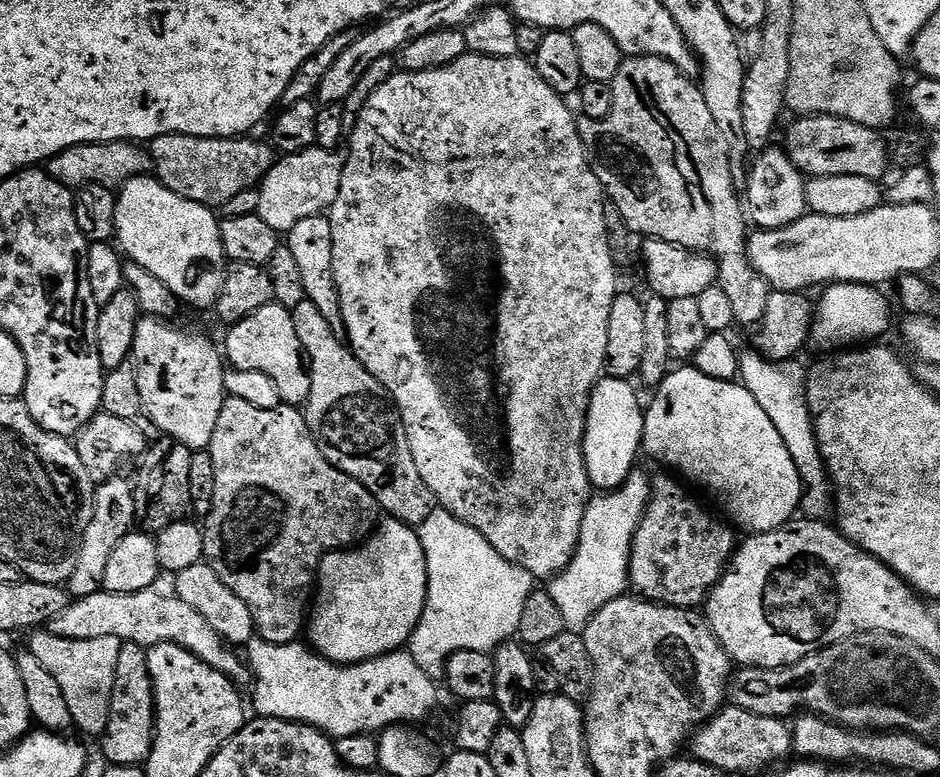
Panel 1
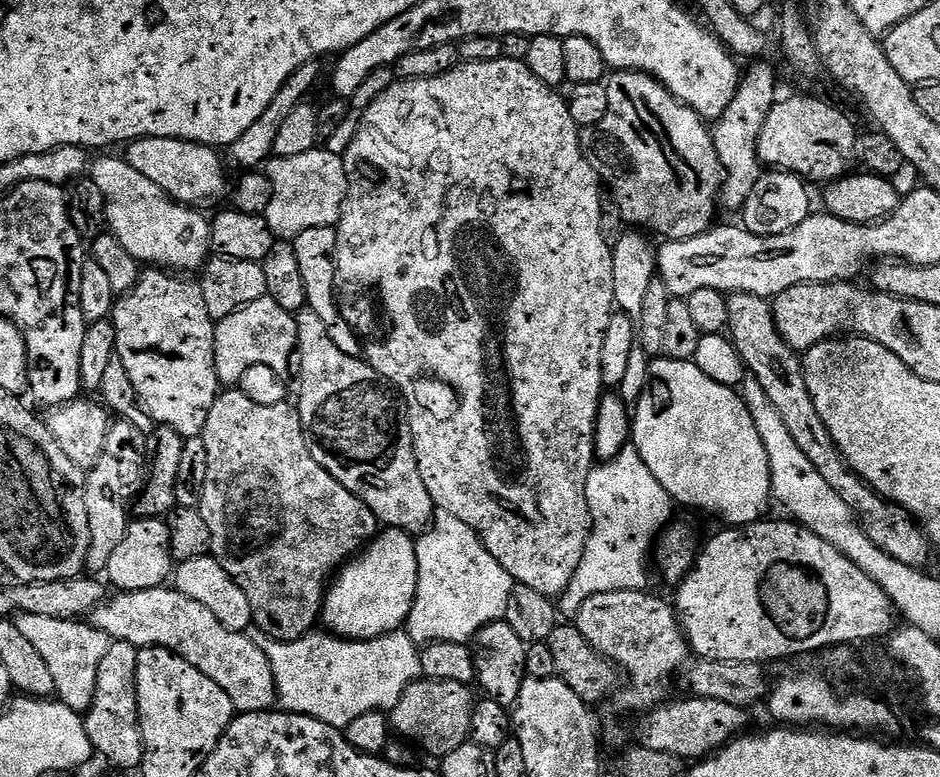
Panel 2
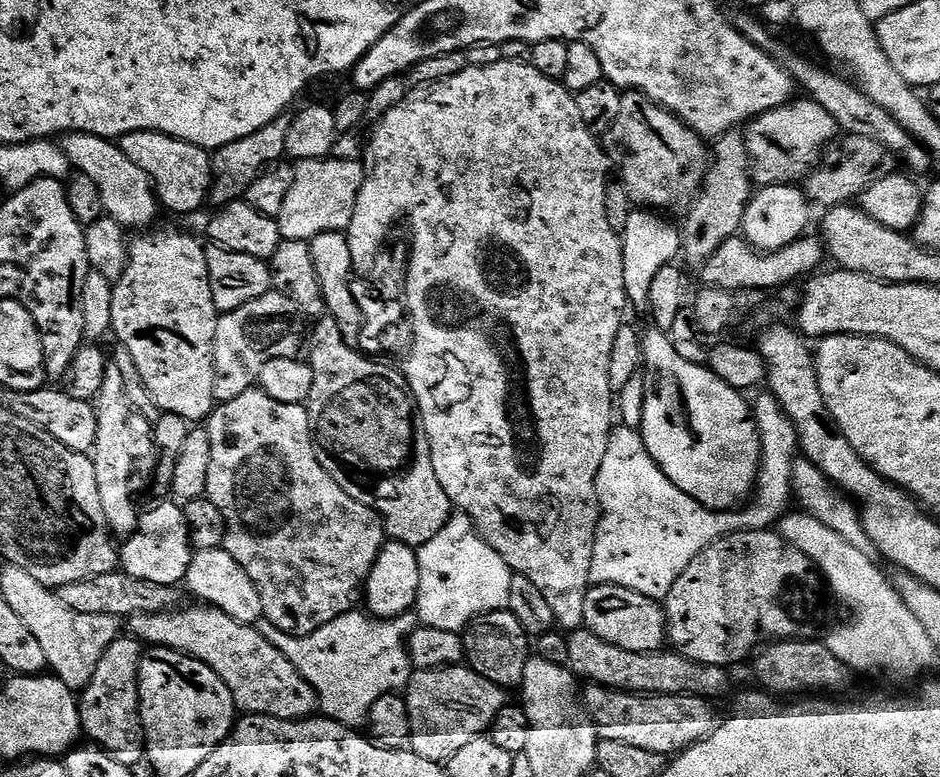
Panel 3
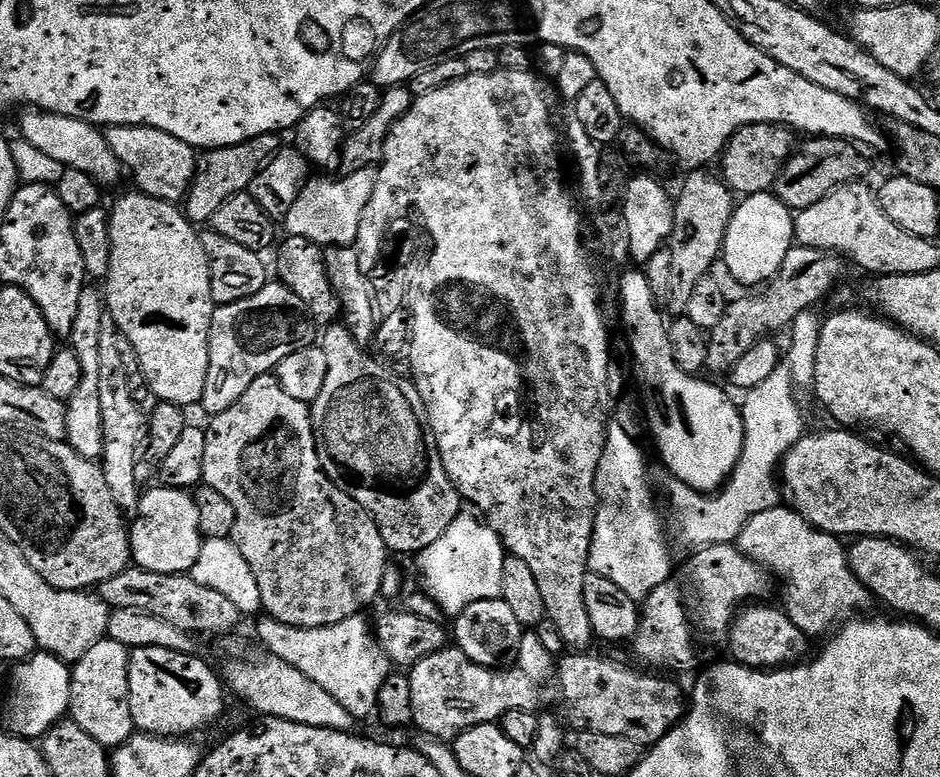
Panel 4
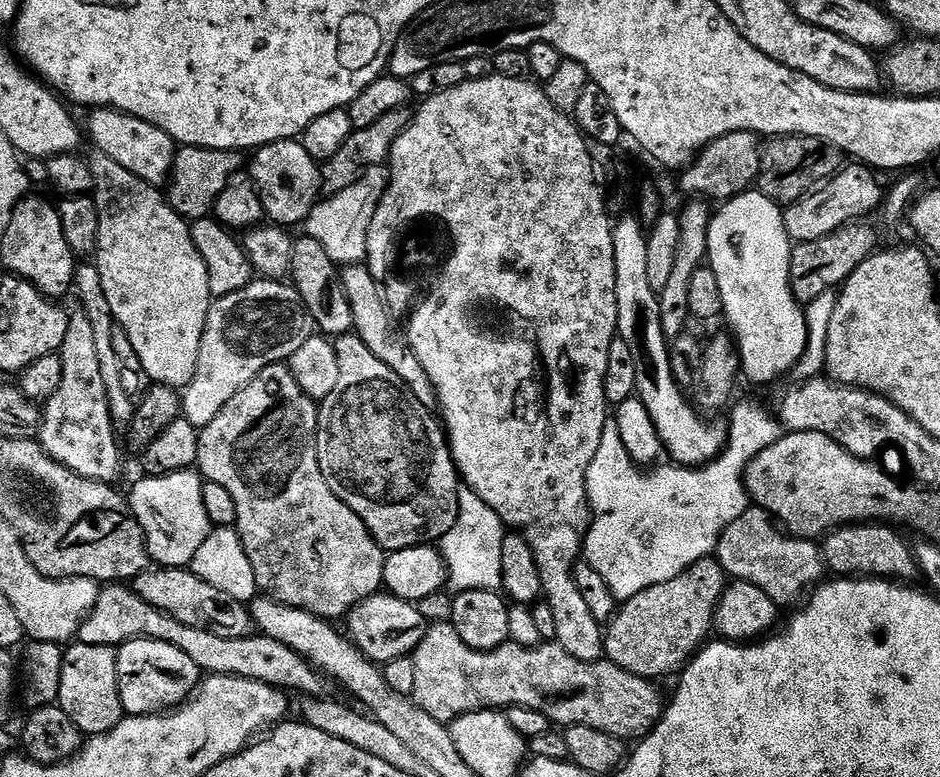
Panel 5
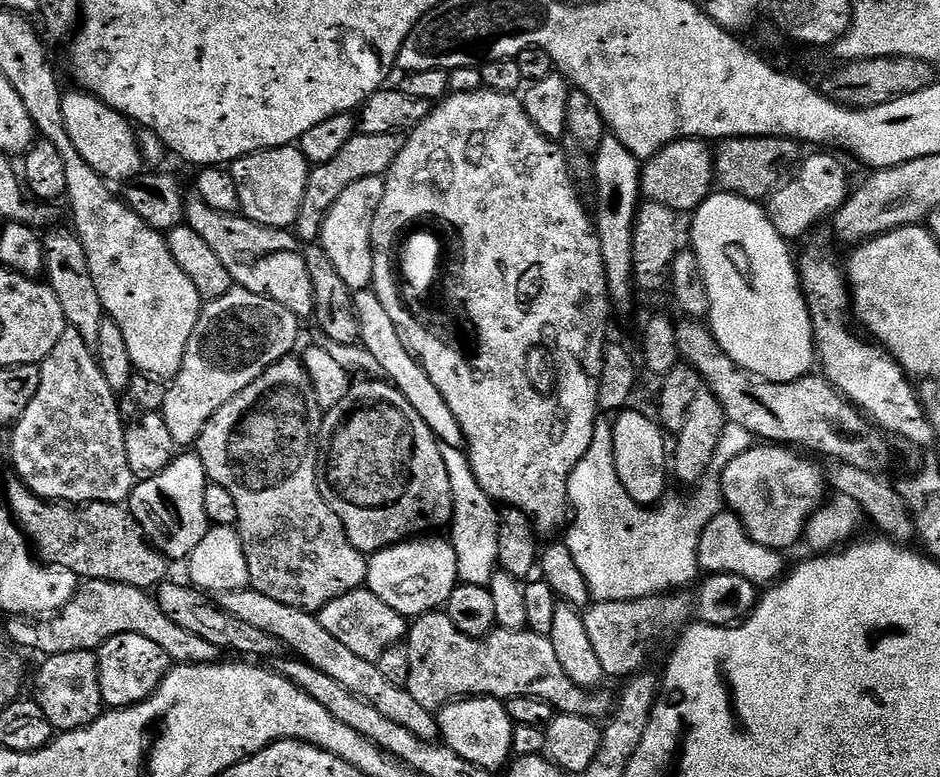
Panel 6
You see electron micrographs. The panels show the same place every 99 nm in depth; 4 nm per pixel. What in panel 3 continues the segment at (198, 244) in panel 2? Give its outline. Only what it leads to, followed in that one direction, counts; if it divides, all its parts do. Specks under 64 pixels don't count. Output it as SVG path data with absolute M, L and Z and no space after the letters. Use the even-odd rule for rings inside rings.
M73 132L63 137L62 147L73 169L79 175L91 178L94 186L98 186L105 213L113 216L119 224L124 225L125 229L140 227L143 229L148 226L143 224L148 224L155 218L158 199L152 181L141 168L130 162L130 158L126 158L126 154L122 154L119 143L85 132Z

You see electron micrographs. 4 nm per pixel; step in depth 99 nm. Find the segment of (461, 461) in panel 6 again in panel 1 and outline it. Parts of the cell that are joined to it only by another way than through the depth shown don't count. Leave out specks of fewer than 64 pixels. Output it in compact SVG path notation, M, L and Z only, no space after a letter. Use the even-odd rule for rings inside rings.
M439 506L433 507L432 513L426 518L426 522L418 525L418 531L420 533L420 541L422 542L422 550L426 550L428 593L426 594L426 606L422 610L422 618L418 622L416 629L412 631L410 651L414 662L418 662L418 666L422 666L422 670L426 670L426 674L436 678L443 673L445 662L454 653L461 652L462 650L474 650L475 652L492 654L495 653L499 644L509 643L519 633L520 623L522 622L522 610L526 607L526 598L530 598L530 594L534 591L534 578L529 572L522 570L522 566L502 558L502 554L498 554L498 550L494 550L494 546L490 546L490 542L486 542L486 538L482 534L478 534L478 530L474 530L474 526L470 526L467 520L459 520L453 512L447 512L445 508Z

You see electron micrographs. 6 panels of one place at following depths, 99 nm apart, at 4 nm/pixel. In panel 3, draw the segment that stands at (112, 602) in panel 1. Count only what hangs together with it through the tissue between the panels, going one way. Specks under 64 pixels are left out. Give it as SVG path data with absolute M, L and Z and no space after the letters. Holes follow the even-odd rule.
M211 606L184 607L177 607L171 612L140 613L138 616L131 617L131 635L145 645L185 652L187 656L193 656L195 660L201 660L203 664L210 666L210 670L214 670L220 675L222 682L226 682L236 707L241 713L253 716L273 716L279 720L306 720L317 711L318 701L314 689L304 681L302 674L290 662L290 658L283 656L264 637L259 627L238 622L230 618L230 614Z

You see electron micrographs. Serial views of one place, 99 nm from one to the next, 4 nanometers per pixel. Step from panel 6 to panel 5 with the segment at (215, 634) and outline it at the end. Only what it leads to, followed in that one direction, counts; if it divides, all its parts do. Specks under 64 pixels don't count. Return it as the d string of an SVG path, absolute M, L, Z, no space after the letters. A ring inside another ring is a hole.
M152 566L146 572L139 572L130 587L142 602L182 622L182 626L194 626L194 630L210 630L210 634L218 634L218 638L253 635L252 613L245 601L230 598L230 594L222 594L222 590L214 590L210 582L202 582L202 578L198 578L188 568Z

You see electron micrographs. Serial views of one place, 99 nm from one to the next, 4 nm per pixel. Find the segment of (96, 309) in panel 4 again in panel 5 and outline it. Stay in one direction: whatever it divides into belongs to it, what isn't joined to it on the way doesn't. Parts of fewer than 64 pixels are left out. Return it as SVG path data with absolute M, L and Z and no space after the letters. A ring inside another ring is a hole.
M82 310L68 318L66 338L59 350L62 380L58 390L43 405L38 425L38 443L46 455L75 476L112 484L120 476L120 444L116 441L118 425L112 419L108 395L98 366L98 349L94 347L94 326Z

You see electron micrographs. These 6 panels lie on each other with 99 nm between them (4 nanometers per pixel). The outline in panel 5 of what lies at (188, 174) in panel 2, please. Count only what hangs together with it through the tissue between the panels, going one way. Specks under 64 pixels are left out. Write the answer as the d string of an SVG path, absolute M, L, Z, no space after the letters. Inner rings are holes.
M98 108L89 111L87 115L88 132L86 128L86 136L87 139L89 136L96 143L95 151L99 155L114 158L114 162L118 162L118 166L122 166L122 170L130 170L130 174L134 174L142 182L153 186L163 185L171 177L172 164L176 160L178 145L161 128L146 122L142 118L134 118L124 112L117 112L115 108Z

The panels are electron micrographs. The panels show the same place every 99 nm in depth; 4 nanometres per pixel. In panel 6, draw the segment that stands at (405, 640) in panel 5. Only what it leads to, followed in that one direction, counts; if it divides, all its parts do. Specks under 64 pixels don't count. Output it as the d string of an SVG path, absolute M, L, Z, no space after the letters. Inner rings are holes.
M367 587L354 590L350 594L342 594L342 598L334 598L318 613L322 626L358 654L358 658L366 658L379 662L382 654L390 646L401 643L408 635L409 621L398 610L386 606L378 594L368 591Z

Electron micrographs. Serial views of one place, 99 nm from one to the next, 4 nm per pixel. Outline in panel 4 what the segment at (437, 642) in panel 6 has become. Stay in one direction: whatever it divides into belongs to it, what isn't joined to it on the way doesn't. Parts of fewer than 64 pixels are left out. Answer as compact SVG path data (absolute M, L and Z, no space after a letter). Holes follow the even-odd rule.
M449 646L422 658L408 676L412 724L424 731L425 737L451 742L466 730L483 724L495 724L510 710L539 709L536 697L538 684L519 671L516 666L487 668L470 662L460 648ZM568 654L559 661L560 696L564 699L564 708L568 716L581 729L598 734L610 734L618 738L630 738L630 742L638 742L642 746L656 744L684 719L686 711L686 692L672 680L663 680L663 675L639 676L632 668L618 664L614 660L603 660L600 656L584 656L588 654Z

